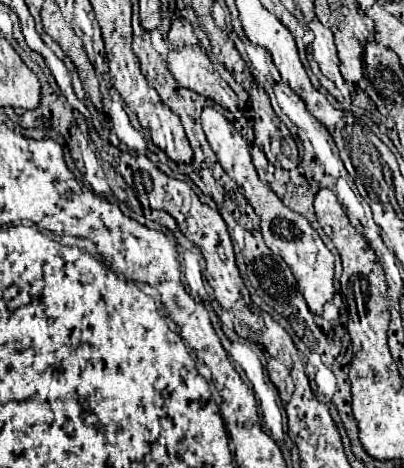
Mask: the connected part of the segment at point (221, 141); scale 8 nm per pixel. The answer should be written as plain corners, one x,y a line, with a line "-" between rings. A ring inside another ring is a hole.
205,108
201,114
201,124
203,124
203,132
205,132
213,152
219,158
219,164
237,182
243,196
253,206
255,214
261,218
261,232
263,232
265,244
287,262
287,266
291,268
291,272
297,280
297,288
301,290
309,310
313,314
321,314
323,306
327,302
331,302
333,294
335,294
335,288
333,288
333,272
335,272
333,270
333,254
327,250
327,246
323,244
319,234
311,228
311,224
301,214
287,208
277,198
277,194
265,182
259,180
257,170
255,170
251,156
249,156
247,142
241,138
241,134
235,130
235,126
229,120
225,120
217,110

